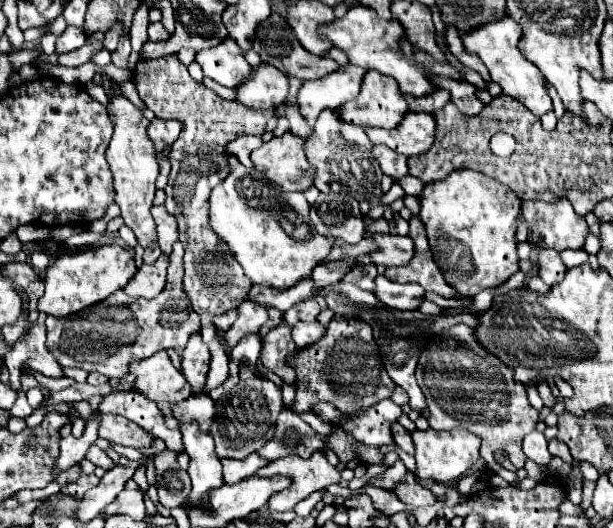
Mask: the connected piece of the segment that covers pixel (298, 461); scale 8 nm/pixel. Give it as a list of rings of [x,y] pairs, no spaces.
[[[314,452],[310,458],[300,456],[286,456],[282,460],[268,462],[258,472],[260,474],[278,474],[278,476],[290,476],[292,484],[288,490],[276,492],[268,500],[270,510],[288,512],[294,510],[294,506],[304,500],[308,494],[316,490],[324,490],[330,484],[340,482],[340,472],[334,468],[322,452]]]

